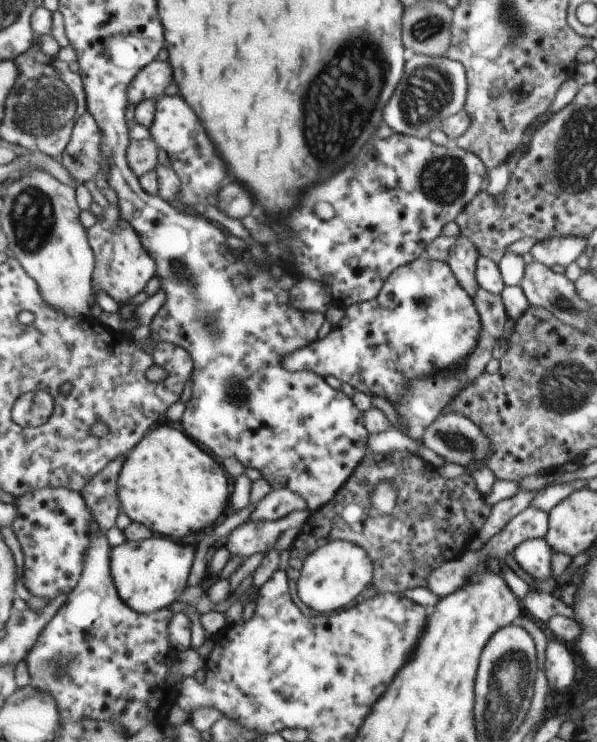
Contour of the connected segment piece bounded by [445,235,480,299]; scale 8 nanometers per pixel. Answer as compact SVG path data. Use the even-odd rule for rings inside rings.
M460 235L455 245L451 247L448 259L445 261L456 276L460 287L473 299L480 288L475 277L479 258L476 246L467 237Z

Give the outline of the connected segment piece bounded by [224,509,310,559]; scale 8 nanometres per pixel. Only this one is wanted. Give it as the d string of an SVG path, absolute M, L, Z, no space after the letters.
M292 512L284 519L266 522L246 522L231 532L224 540L226 548L233 556L244 556L248 559L254 554L267 554L278 542L280 534L291 528L302 529L310 512Z

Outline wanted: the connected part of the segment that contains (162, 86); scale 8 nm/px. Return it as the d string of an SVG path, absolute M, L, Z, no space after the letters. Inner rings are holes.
M155 61L150 64L137 78L129 89L131 103L140 105L144 100L159 99L175 82L174 66L166 62Z

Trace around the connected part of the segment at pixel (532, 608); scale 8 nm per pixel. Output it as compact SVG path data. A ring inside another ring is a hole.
M537 589L530 590L524 600L524 610L532 616L534 622L549 622L554 616L561 615L576 620L574 610L558 600L552 593L544 593Z

